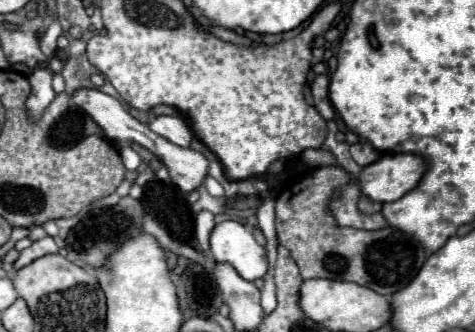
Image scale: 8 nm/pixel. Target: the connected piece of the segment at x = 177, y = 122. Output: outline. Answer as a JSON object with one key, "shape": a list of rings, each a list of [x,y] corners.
{"shape":[[[167,115],[157,117],[155,121],[149,123],[149,129],[179,147],[191,147],[191,141],[195,137],[181,117],[167,117]]]}

